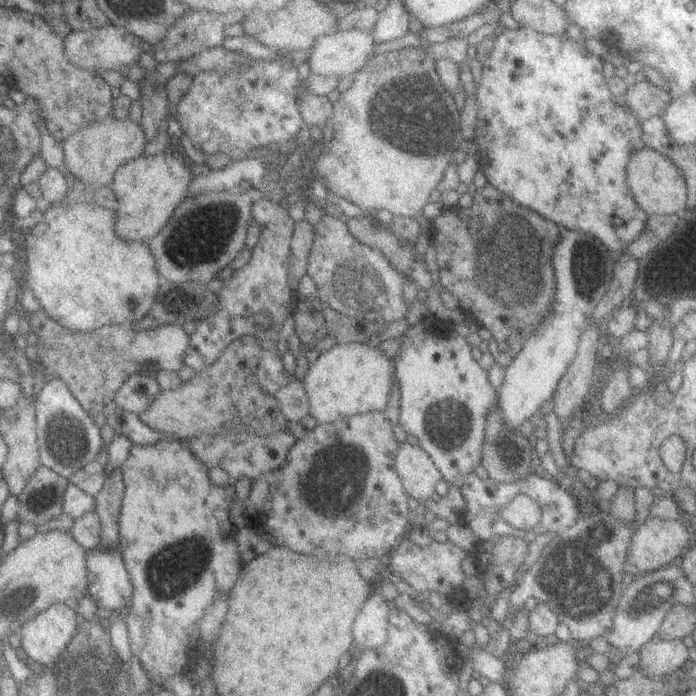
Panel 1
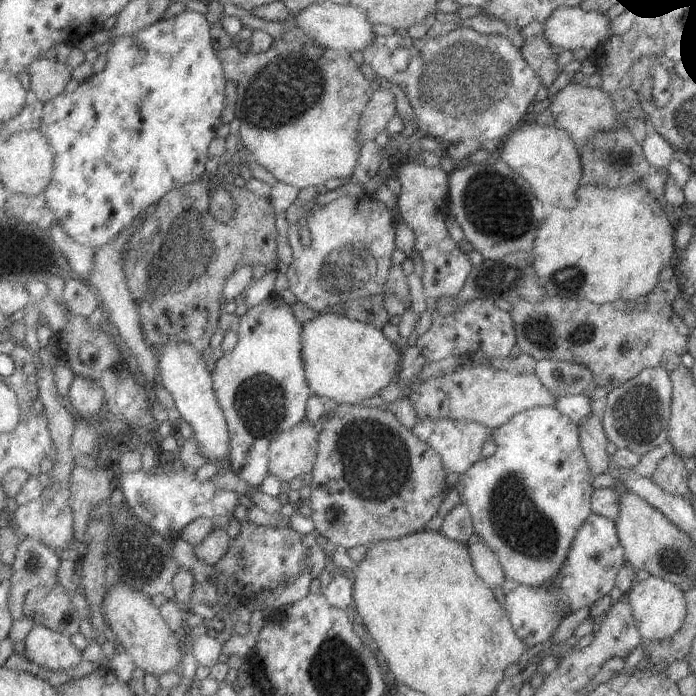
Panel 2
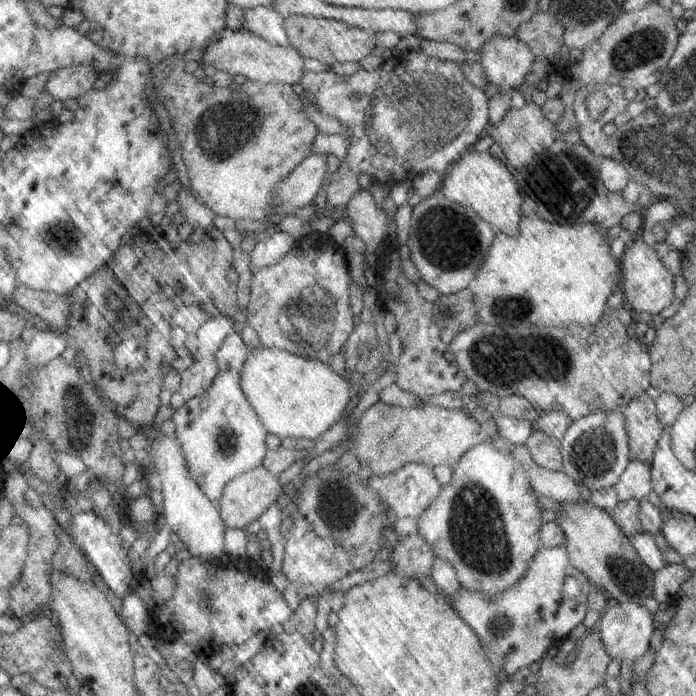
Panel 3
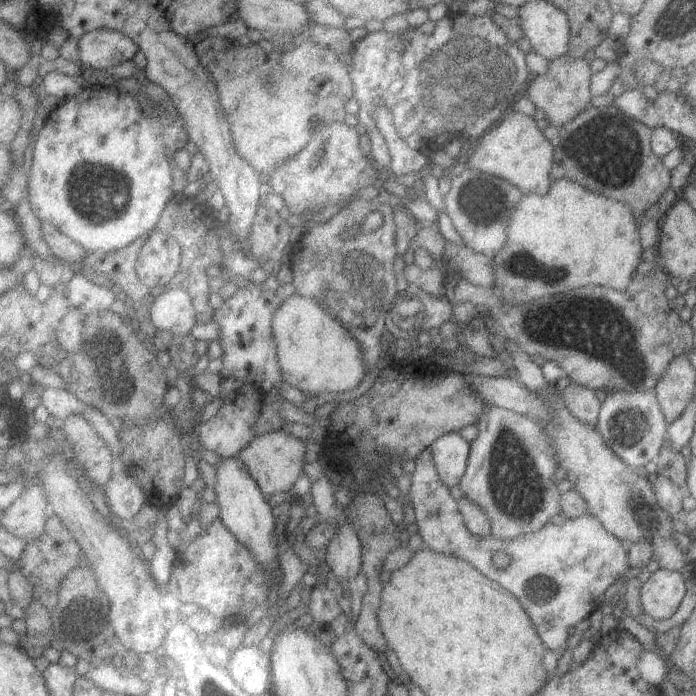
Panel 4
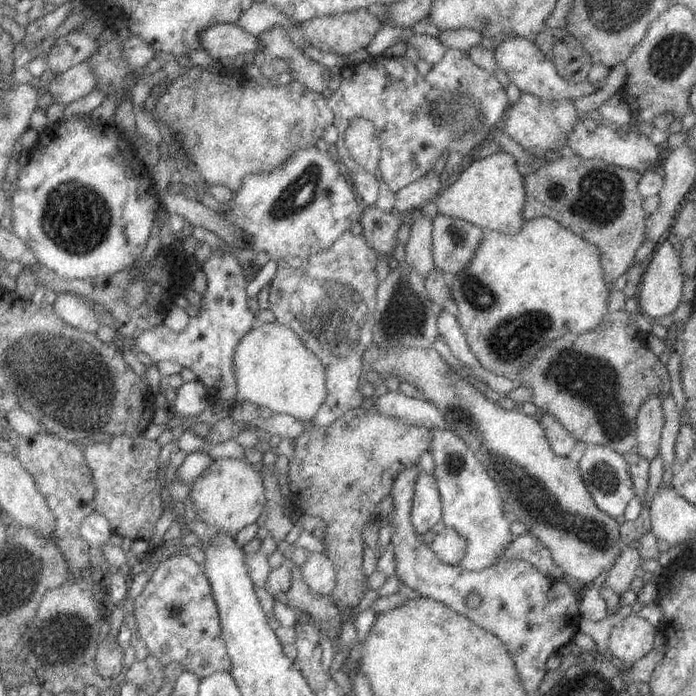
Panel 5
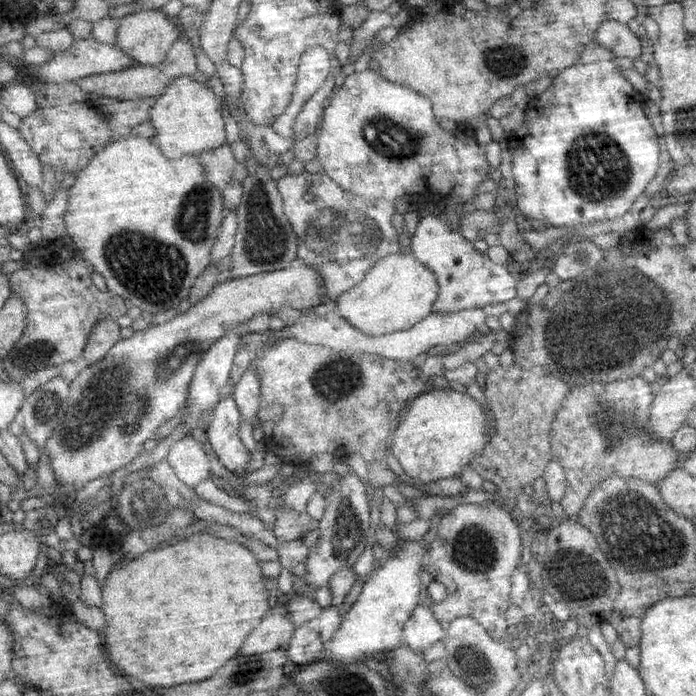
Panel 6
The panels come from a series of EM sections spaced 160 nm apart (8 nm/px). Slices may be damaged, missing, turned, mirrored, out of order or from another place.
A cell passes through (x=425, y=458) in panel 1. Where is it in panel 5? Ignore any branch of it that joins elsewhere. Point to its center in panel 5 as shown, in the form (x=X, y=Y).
(x=229, y=495)

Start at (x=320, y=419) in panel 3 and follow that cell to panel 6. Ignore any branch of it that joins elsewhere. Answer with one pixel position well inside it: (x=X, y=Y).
(x=399, y=292)

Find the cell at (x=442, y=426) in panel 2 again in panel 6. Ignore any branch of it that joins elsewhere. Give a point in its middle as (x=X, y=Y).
(x=223, y=433)

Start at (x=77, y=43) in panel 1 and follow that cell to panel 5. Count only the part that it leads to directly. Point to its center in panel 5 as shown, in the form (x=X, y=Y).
(x=524, y=64)

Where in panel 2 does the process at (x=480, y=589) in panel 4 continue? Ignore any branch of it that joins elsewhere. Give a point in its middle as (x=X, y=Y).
(x=442, y=633)

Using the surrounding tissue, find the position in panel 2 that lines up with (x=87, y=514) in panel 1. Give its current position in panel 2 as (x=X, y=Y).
(x=621, y=491)

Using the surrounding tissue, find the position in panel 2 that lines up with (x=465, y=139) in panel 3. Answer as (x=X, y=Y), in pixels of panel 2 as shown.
(x=512, y=105)

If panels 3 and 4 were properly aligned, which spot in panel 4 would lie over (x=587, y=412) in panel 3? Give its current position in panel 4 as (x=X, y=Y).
(x=627, y=381)

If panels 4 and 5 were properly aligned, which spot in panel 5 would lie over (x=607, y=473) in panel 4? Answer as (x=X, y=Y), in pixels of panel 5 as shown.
(x=579, y=518)

